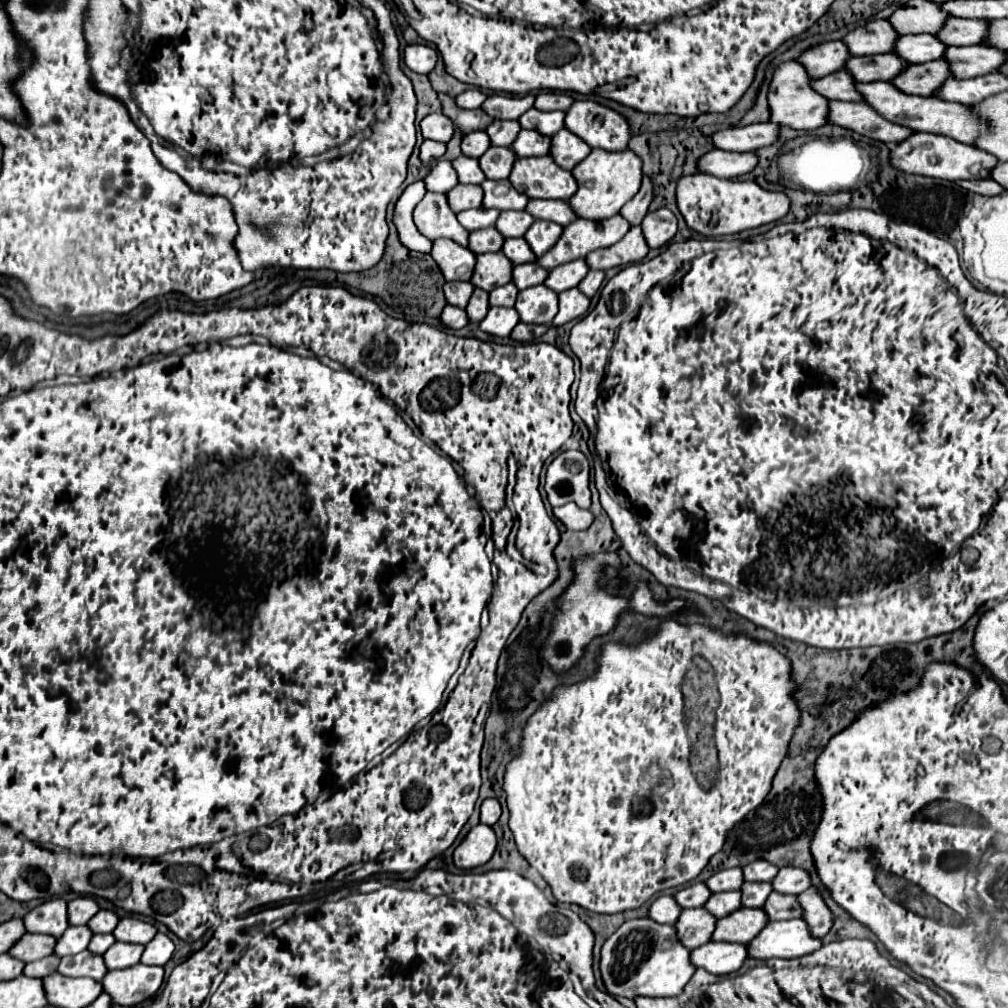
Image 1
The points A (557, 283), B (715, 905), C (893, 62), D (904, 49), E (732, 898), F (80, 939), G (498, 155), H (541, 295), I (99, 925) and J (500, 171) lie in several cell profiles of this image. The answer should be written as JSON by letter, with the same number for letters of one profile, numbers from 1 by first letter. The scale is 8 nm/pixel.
{"A":1,"B":2,"C":3,"D":4,"E":2,"F":5,"G":6,"H":7,"I":8,"J":6}

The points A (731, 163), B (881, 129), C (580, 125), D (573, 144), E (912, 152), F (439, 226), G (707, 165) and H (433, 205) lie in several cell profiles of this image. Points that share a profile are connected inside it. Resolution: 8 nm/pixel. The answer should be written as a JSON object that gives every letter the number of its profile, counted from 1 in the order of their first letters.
{"A":1,"B":2,"C":3,"D":4,"E":5,"F":6,"G":1,"H":6}

